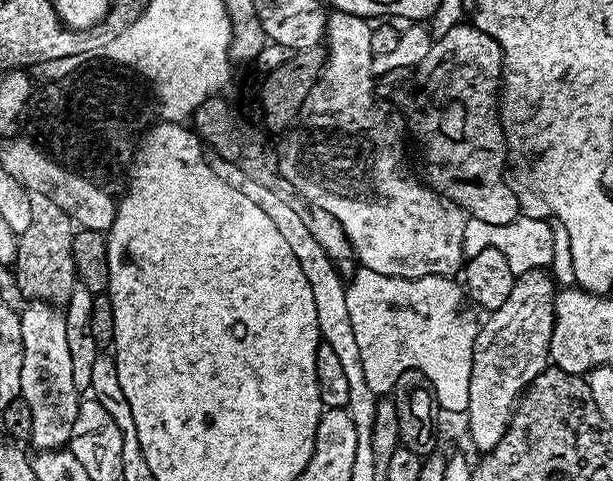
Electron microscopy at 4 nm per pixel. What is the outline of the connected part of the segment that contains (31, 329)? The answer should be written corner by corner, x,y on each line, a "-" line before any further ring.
42,301
27,302
21,308
22,387
20,397
30,407
34,418
31,444
37,450
63,449
74,431
74,419
82,400
81,390
74,387
74,370
70,363
70,346
66,343
63,314

